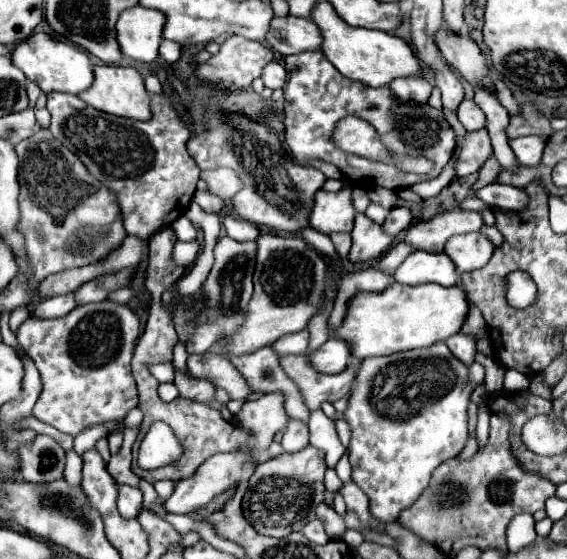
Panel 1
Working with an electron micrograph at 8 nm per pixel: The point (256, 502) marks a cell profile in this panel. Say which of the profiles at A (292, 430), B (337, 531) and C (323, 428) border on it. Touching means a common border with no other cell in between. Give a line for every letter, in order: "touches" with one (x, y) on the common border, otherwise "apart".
A: touches (297, 451)
B: touches (316, 508)
C: touches (320, 451)

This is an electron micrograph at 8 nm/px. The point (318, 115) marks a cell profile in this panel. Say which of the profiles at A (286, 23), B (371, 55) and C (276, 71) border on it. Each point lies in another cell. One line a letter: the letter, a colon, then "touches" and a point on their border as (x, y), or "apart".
A: touches (302, 52)
B: touches (346, 76)
C: touches (287, 75)

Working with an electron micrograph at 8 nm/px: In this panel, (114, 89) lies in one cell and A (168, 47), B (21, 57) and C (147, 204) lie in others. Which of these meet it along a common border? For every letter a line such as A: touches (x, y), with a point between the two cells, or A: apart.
A: apart
B: touches (90, 84)
C: touches (118, 116)

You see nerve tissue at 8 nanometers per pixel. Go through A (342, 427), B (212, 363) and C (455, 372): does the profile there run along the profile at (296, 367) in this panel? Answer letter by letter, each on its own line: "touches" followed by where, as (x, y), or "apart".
A: apart
B: apart
C: touches (355, 379)

